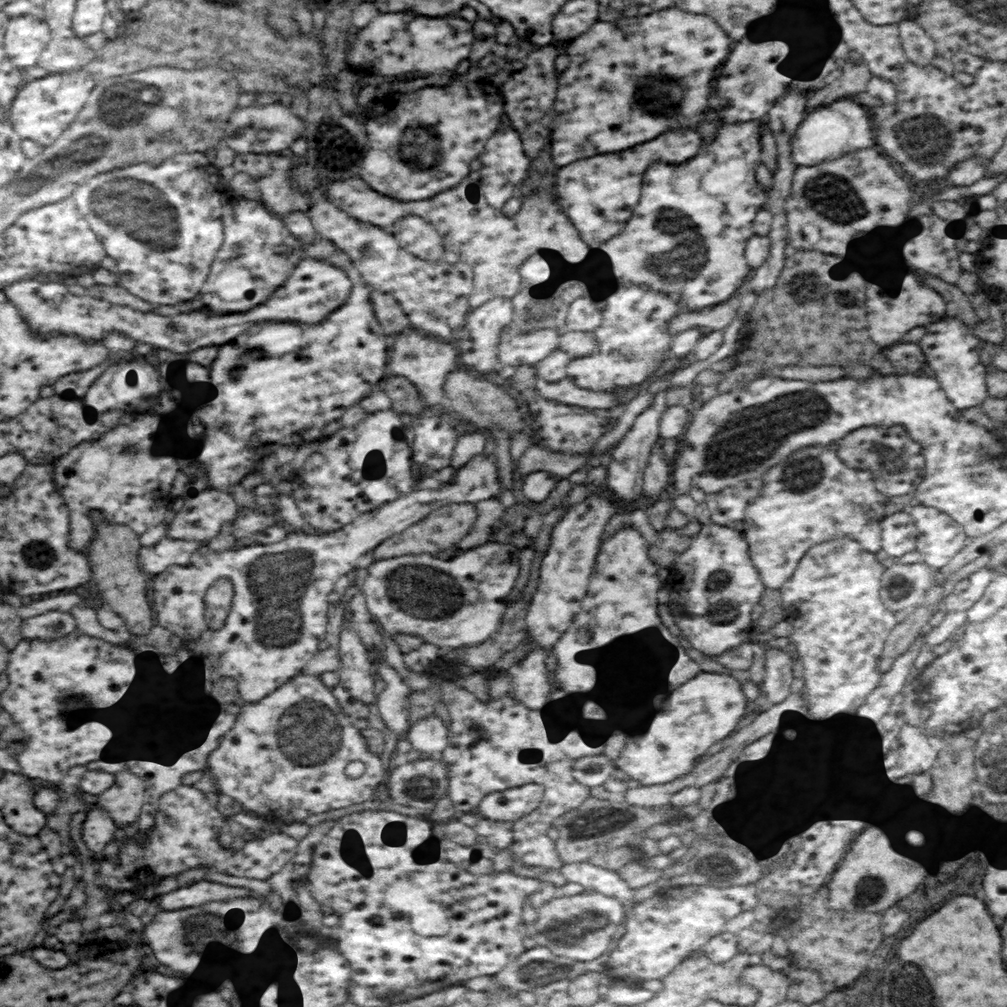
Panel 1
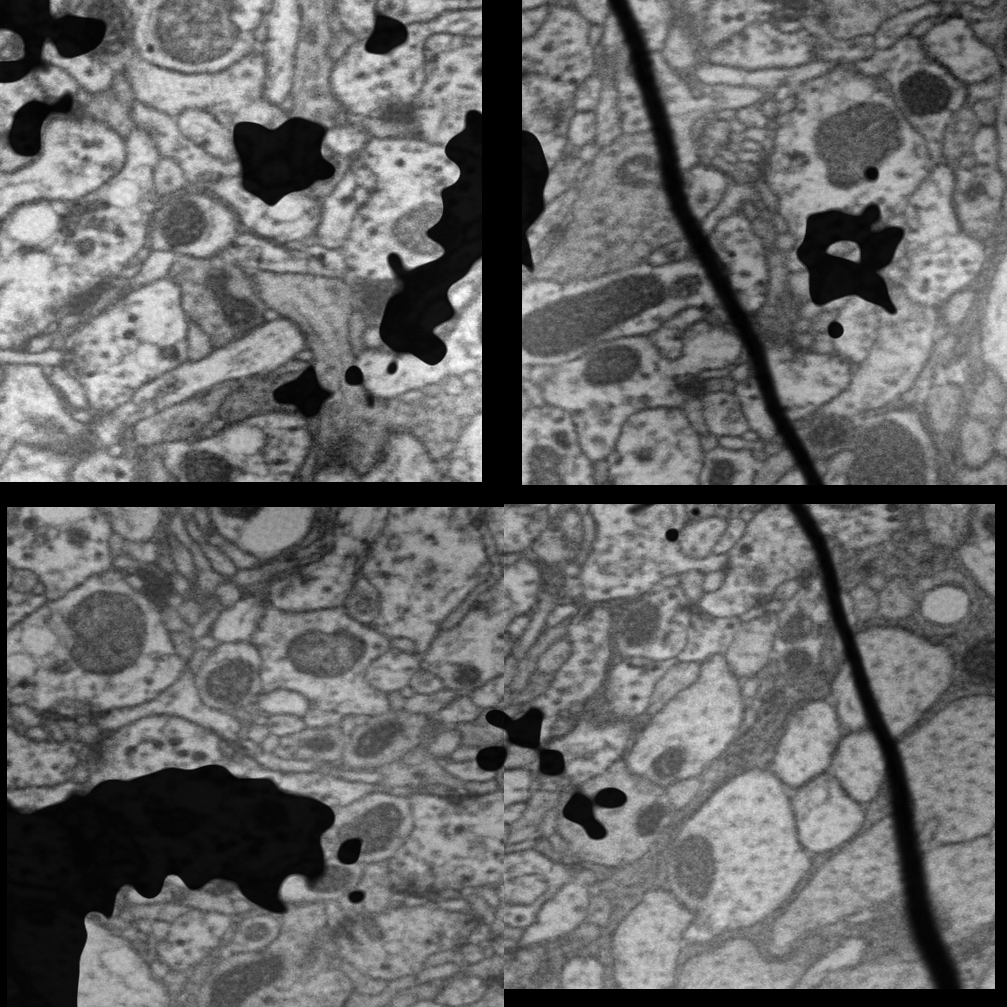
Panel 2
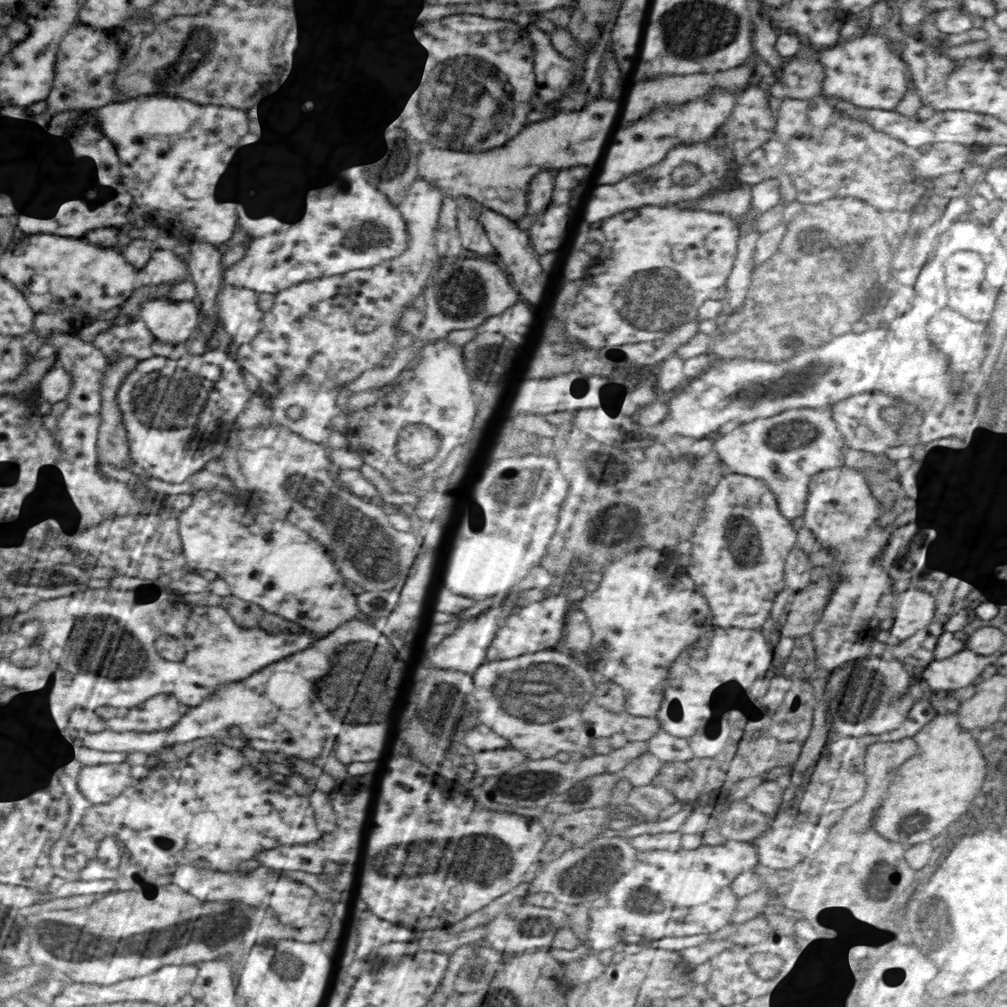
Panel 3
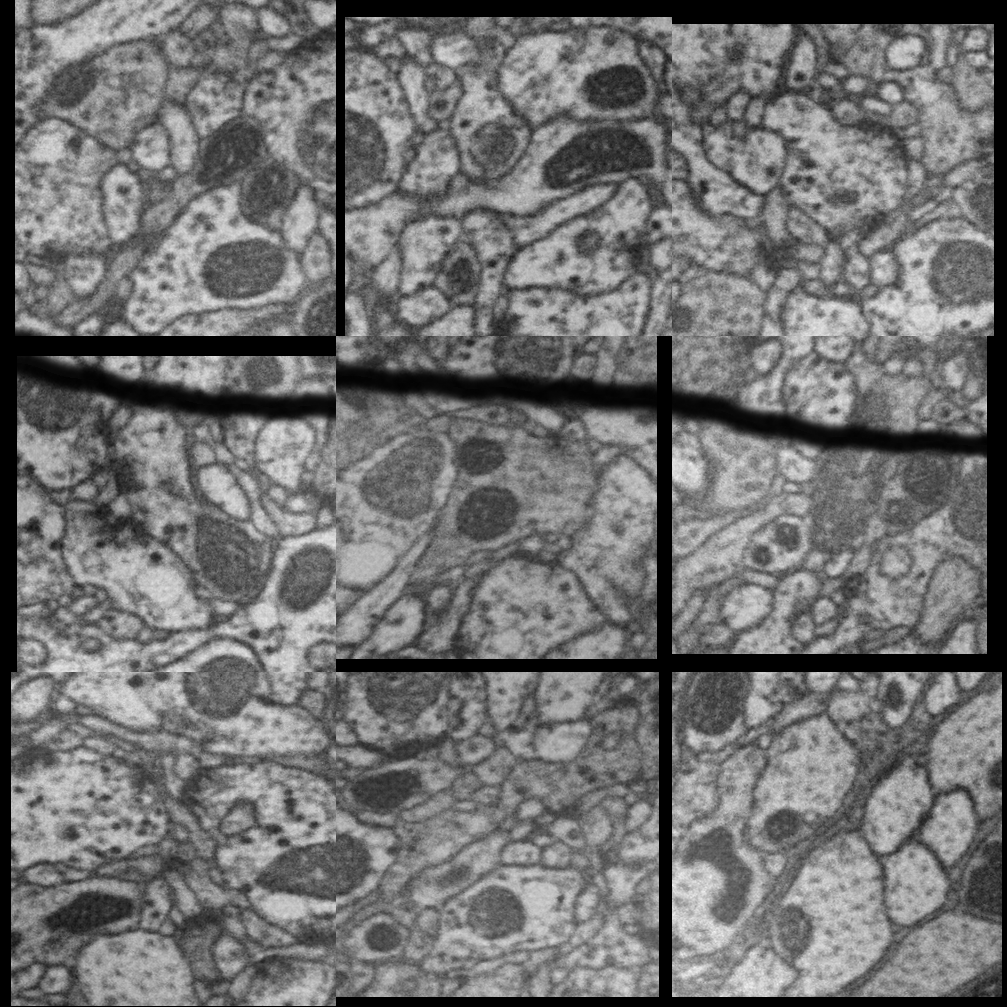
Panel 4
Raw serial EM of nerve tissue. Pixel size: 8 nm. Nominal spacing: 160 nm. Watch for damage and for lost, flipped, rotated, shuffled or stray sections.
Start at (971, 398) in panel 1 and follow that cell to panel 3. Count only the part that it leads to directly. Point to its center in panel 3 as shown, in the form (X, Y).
(969, 293)

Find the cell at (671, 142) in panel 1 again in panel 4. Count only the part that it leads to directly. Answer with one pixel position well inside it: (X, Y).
(524, 230)

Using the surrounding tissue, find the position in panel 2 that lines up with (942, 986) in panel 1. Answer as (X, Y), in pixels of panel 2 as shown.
(731, 866)

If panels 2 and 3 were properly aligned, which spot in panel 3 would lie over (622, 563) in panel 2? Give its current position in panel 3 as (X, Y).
(850, 631)

